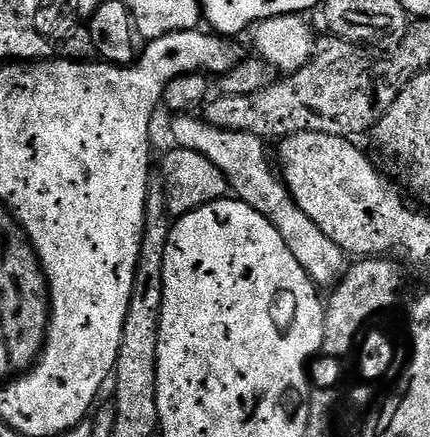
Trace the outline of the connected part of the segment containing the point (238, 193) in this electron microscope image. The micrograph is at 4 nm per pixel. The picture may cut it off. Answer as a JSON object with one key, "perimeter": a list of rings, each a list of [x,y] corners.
{"perimeter":[[[177,116],[172,120],[172,145],[182,150],[199,152],[199,156],[207,156],[207,160],[211,160],[211,164],[215,164],[215,168],[219,168],[219,172],[223,172],[228,180],[232,197],[255,208],[259,216],[271,220],[275,232],[283,236],[283,244],[287,244],[291,256],[299,260],[303,272],[307,272],[314,286],[329,288],[341,278],[347,269],[347,255],[335,243],[327,240],[327,236],[323,236],[311,218],[295,204],[285,183],[281,181],[271,150],[265,147],[268,146],[266,139],[243,132],[220,130],[201,116]]]}

